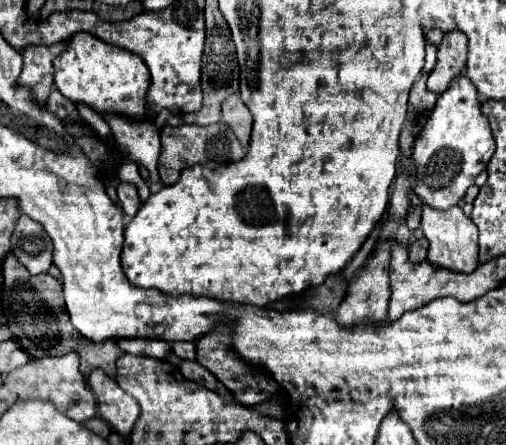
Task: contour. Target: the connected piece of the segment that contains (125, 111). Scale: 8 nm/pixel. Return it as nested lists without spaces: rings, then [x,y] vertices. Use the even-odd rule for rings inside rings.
[[[76,32],[68,48],[54,60],[54,84],[72,102],[92,106],[96,112],[114,112],[134,120],[144,120],[146,90],[150,86],[150,72],[142,58],[124,48],[102,42],[88,32]]]

